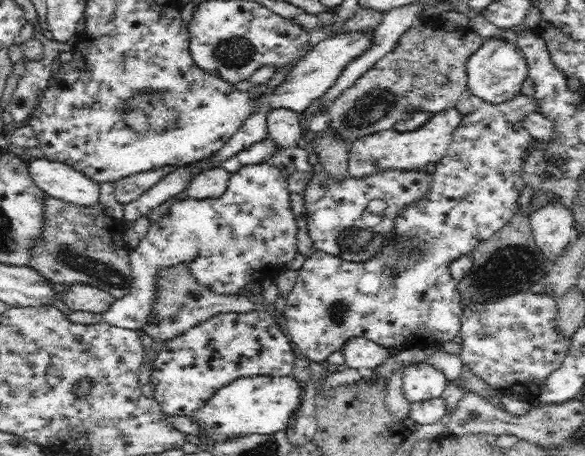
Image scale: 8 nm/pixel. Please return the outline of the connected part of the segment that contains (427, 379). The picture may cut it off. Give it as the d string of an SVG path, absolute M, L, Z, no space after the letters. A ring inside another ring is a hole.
M413 364L405 369L401 392L409 404L442 396L446 378L429 364Z

